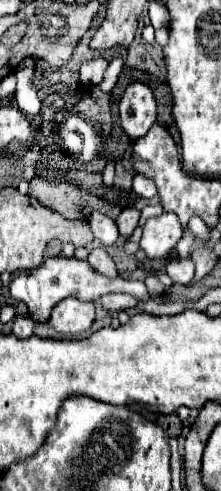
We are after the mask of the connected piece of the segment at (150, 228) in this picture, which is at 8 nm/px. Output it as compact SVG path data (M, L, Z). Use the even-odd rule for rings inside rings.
M163 212L157 218L147 218L143 224L141 250L145 250L147 258L165 258L175 248L181 234L183 226L171 212Z

